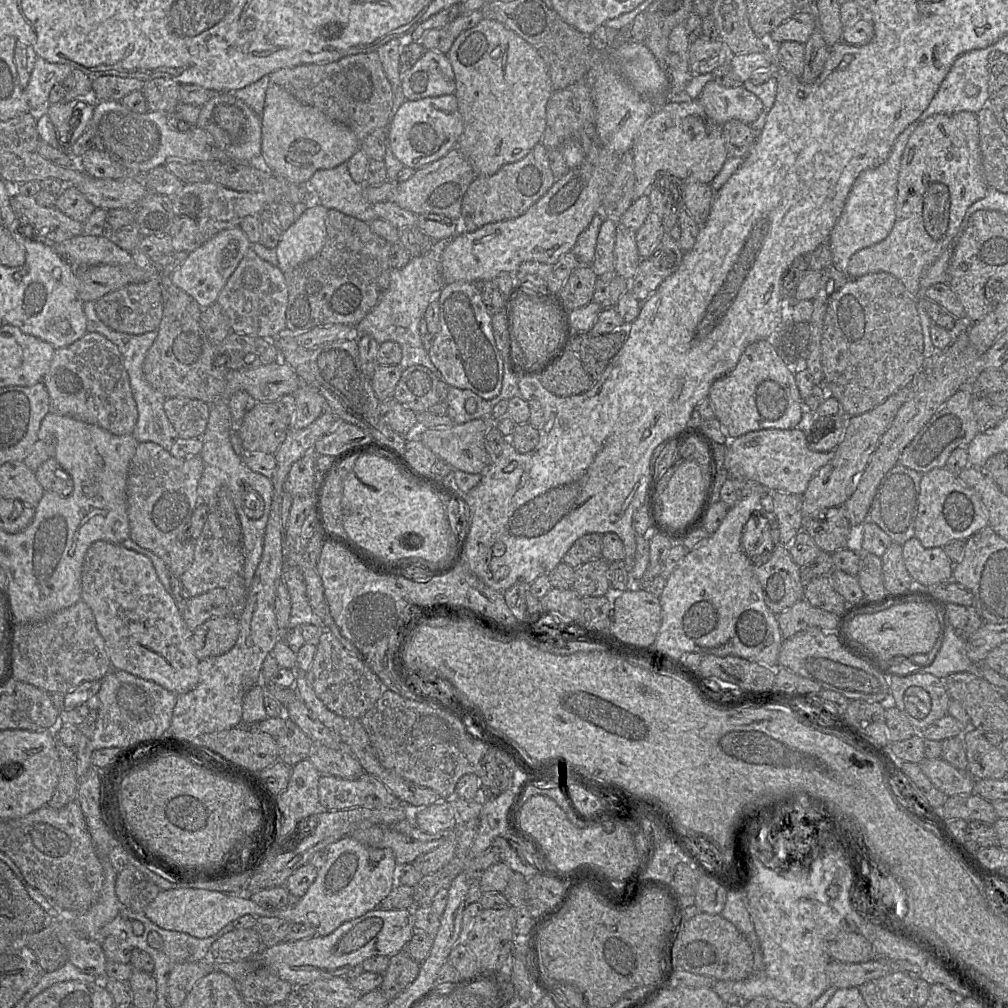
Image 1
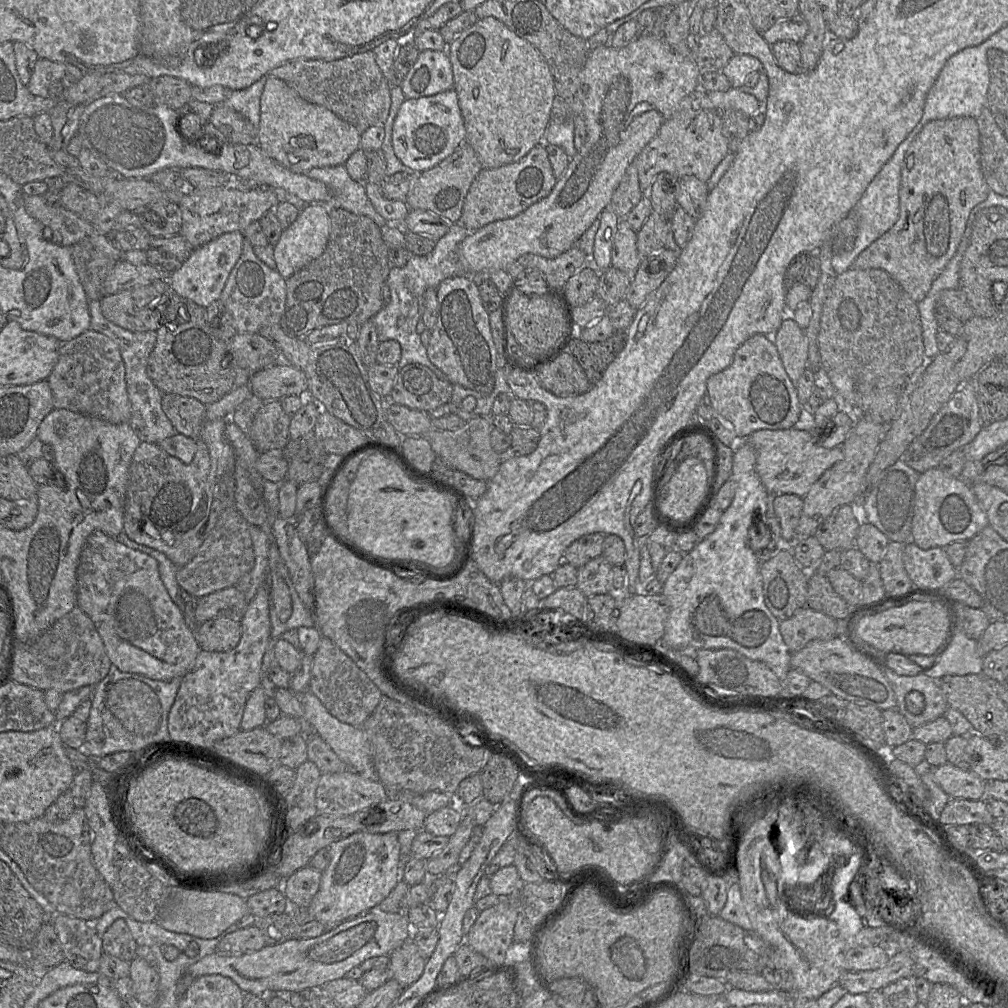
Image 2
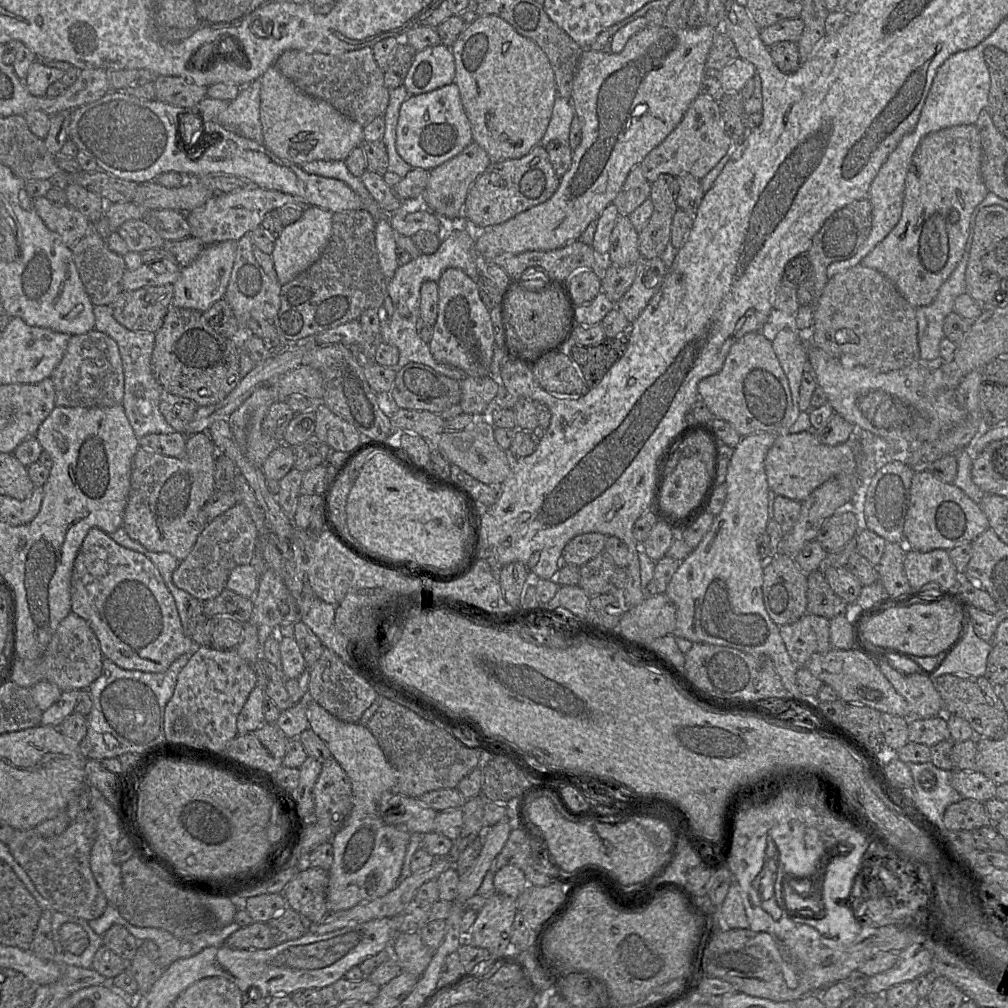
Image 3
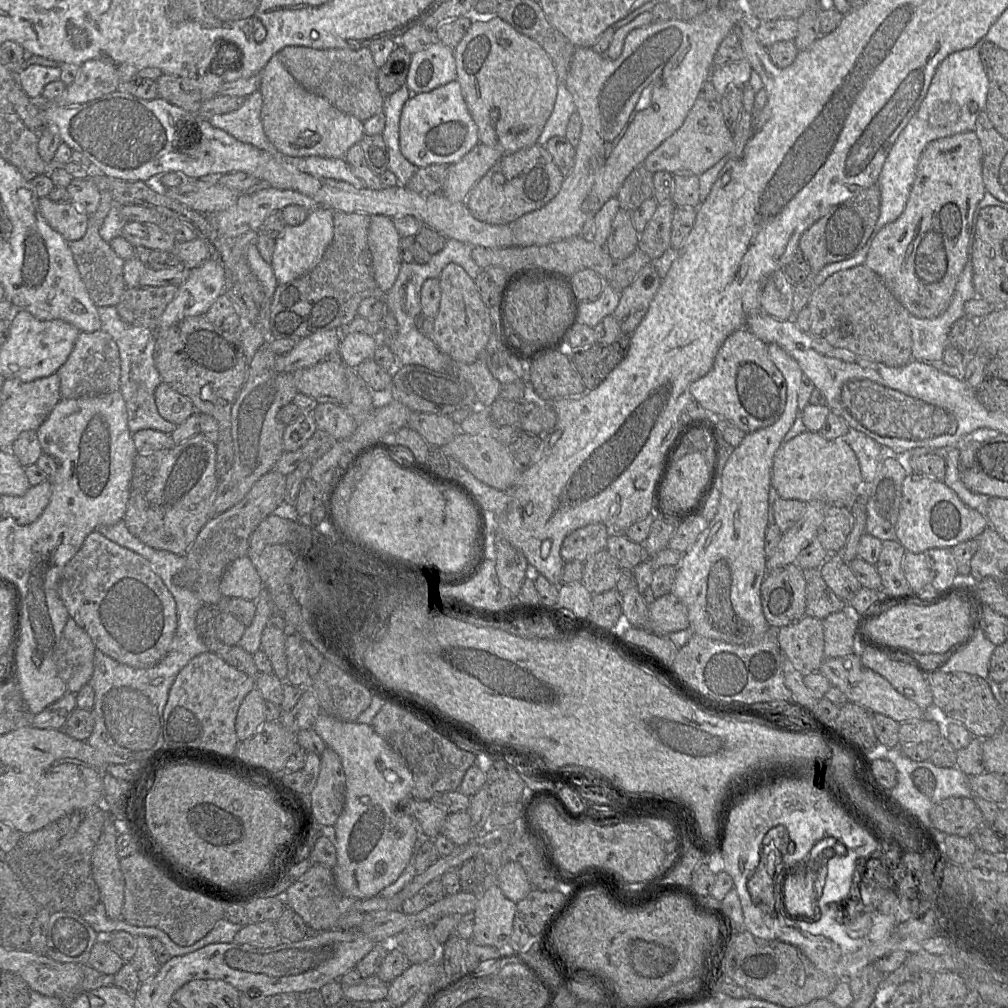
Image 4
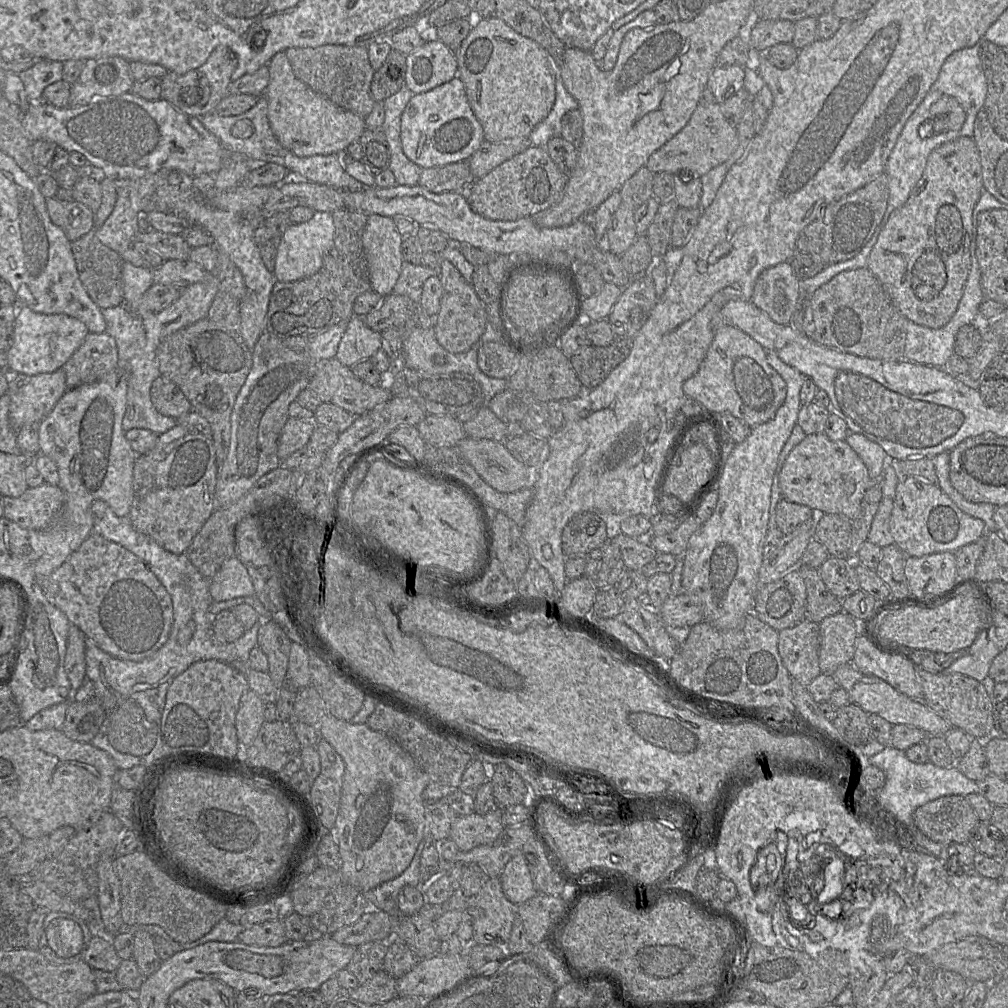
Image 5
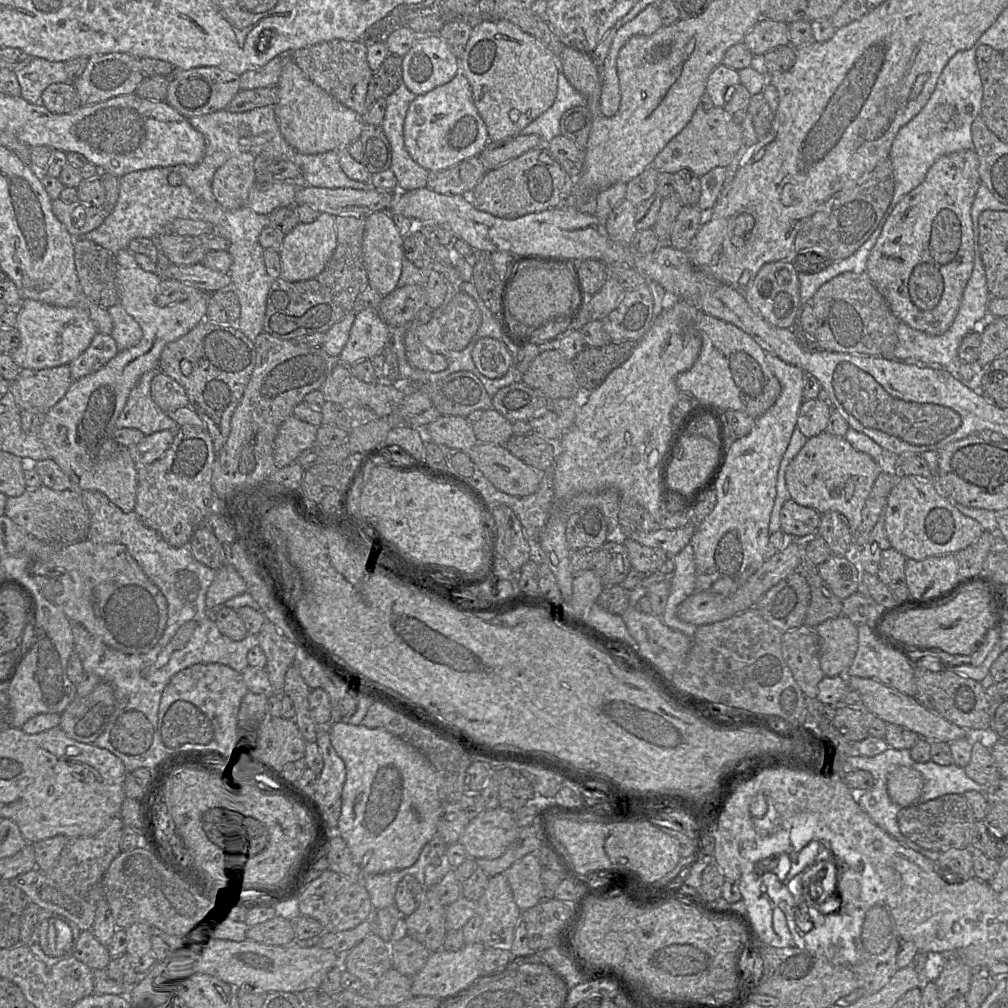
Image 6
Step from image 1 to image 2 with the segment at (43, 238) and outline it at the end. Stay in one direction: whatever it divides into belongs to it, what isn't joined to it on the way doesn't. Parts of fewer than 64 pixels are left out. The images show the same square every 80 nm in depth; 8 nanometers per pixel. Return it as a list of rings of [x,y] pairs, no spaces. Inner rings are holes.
[[[24,195],[26,212],[43,224],[43,237],[54,244],[71,248],[84,238],[89,238],[94,229],[74,212],[63,206],[51,206],[42,195]]]

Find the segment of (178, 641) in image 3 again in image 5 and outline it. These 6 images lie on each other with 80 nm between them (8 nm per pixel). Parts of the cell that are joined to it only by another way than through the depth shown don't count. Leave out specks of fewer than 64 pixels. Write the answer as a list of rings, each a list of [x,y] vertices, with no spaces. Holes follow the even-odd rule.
[[[91,533],[51,574],[38,576],[38,584],[49,603],[61,610],[69,622],[108,654],[123,660],[141,661],[153,655],[168,640],[173,623],[171,596],[143,560],[123,546]]]

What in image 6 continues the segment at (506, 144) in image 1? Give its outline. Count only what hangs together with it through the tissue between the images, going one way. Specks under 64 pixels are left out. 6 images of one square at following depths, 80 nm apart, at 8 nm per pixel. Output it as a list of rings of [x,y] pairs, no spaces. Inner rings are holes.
[[[483,18],[472,24],[470,38],[459,58],[459,71],[470,84],[474,104],[487,127],[489,140],[500,141],[520,134],[553,105],[558,89],[560,57],[512,22]]]

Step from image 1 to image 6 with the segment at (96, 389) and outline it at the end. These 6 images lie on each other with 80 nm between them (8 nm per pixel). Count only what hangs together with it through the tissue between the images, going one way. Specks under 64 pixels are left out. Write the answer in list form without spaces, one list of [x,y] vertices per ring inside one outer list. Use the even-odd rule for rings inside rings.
[[[97,333],[88,348],[68,365],[73,381],[99,370],[118,353],[110,334]]]

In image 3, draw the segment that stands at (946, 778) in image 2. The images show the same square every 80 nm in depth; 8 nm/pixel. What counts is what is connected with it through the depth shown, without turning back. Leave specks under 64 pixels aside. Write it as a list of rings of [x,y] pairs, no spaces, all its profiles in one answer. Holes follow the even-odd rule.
[[[953,769],[950,773],[950,785],[961,795],[985,803],[995,797],[996,787],[991,779],[979,771]]]

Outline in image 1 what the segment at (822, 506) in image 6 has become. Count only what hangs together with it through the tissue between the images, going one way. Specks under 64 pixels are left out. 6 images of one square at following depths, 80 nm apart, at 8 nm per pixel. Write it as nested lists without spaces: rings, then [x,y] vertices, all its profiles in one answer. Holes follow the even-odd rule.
[[[762,429],[747,432],[726,445],[725,468],[728,477],[756,481],[769,492],[802,496],[818,470],[835,455],[835,450],[817,452],[809,448],[808,434],[800,429]]]

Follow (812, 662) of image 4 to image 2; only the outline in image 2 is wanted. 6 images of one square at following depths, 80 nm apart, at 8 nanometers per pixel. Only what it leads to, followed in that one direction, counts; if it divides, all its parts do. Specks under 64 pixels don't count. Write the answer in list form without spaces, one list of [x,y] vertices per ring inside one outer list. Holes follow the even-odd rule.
[[[805,606],[789,619],[780,621],[779,630],[790,653],[795,653],[810,641],[836,637],[837,620]]]

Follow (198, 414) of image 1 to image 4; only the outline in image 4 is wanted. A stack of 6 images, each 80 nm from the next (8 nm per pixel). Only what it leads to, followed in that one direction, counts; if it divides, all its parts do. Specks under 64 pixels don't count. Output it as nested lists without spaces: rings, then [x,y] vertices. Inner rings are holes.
[[[164,382],[155,389],[154,399],[161,417],[177,426],[195,413],[192,401]]]

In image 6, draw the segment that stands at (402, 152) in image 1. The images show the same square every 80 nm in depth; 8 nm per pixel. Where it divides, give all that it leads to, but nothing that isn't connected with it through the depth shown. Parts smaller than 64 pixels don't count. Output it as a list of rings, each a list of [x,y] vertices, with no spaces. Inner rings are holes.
[[[460,71],[448,83],[417,95],[408,108],[404,121],[405,147],[411,157],[428,171],[444,170],[464,159],[478,156],[488,142],[487,127],[474,104],[470,84]]]

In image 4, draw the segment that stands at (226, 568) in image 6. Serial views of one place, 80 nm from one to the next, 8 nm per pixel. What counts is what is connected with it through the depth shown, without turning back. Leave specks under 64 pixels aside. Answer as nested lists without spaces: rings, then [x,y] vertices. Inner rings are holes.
[[[243,556],[229,564],[219,589],[224,597],[256,601],[262,590],[262,582],[251,560]]]

